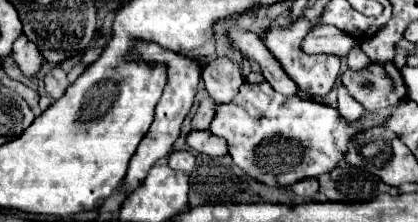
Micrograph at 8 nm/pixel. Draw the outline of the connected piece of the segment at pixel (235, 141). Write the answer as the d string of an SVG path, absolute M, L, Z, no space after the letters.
M242 84L236 98L228 104L216 108L216 116L210 124L210 132L228 142L228 154L234 164L242 168L250 178L266 186L292 186L304 178L316 178L320 174L332 172L348 154L348 144L358 134L360 126L346 126L346 120L340 116L338 108L320 104L316 100L300 96L282 96L274 88L264 84Z

